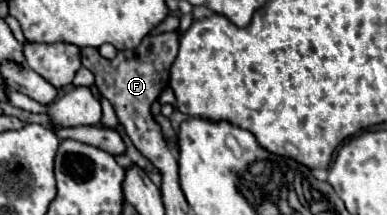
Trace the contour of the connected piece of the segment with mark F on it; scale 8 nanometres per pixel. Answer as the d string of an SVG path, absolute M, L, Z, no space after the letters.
M175 31L161 35L147 35L139 47L125 49L115 55L115 59L103 59L95 47L81 49L81 63L95 75L95 85L103 97L113 105L119 123L127 131L133 145L159 169L163 175L163 193L173 195L179 189L177 183L177 159L167 147L161 133L161 125L151 115L151 103L169 85L169 67L175 61L179 47L179 35Z

